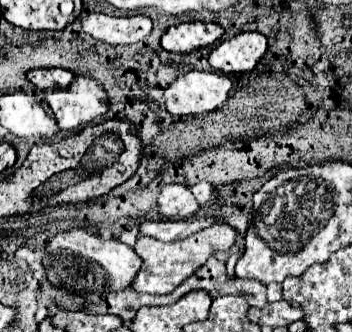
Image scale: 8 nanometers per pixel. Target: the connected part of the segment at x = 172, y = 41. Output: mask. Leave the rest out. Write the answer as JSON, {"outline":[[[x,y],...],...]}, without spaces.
{"outline":[[[201,21],[179,23],[169,27],[161,35],[161,47],[173,53],[189,53],[193,49],[213,45],[217,39],[221,39],[221,35],[223,27],[217,23],[201,23]]]}

